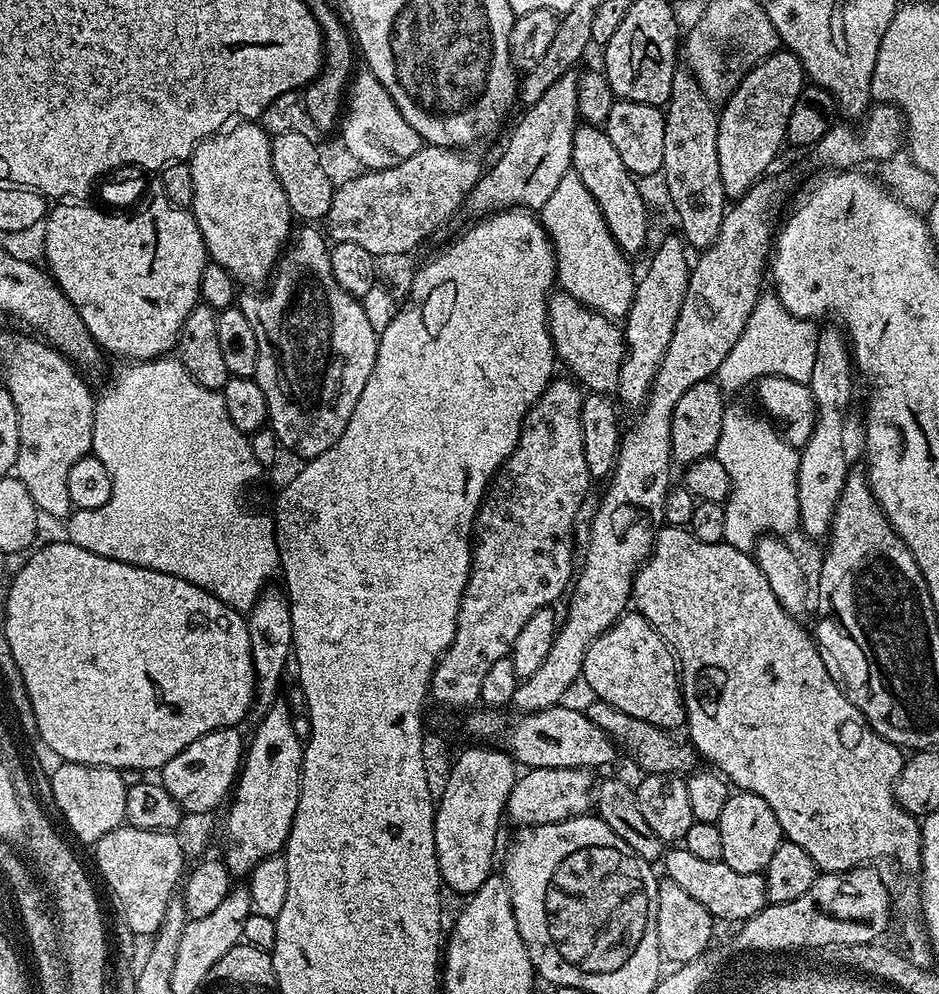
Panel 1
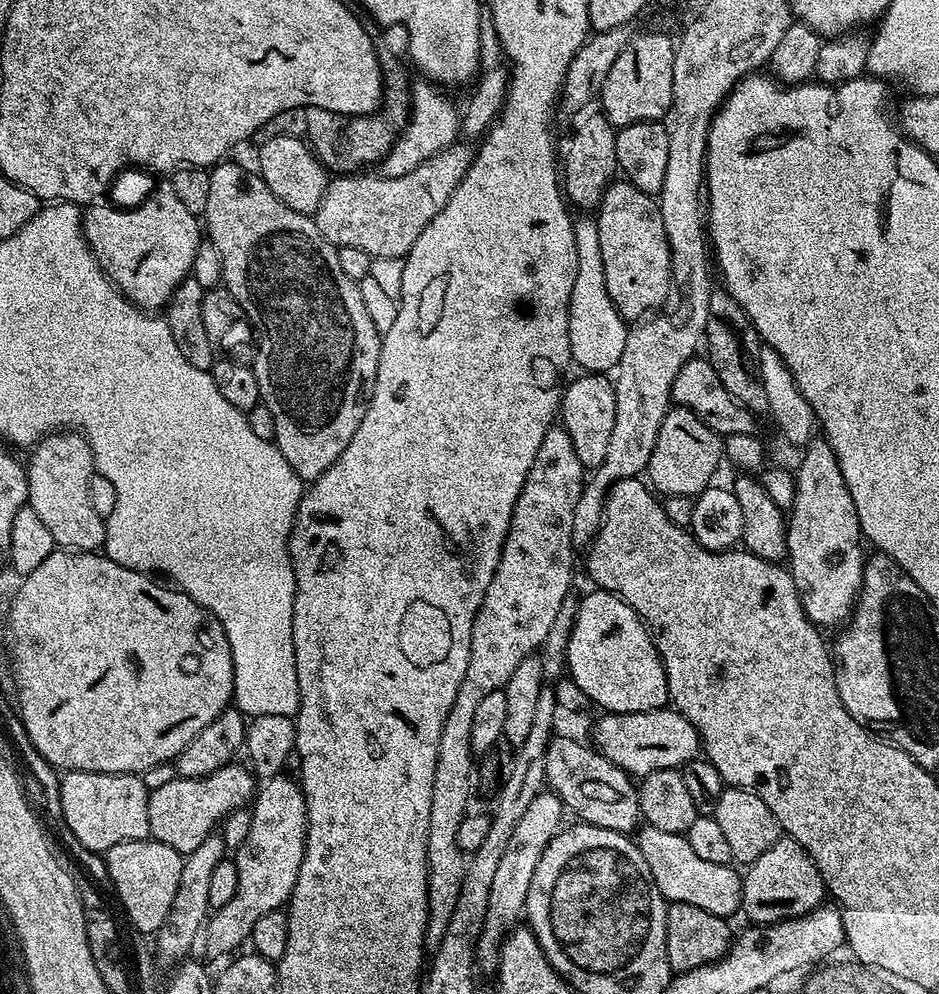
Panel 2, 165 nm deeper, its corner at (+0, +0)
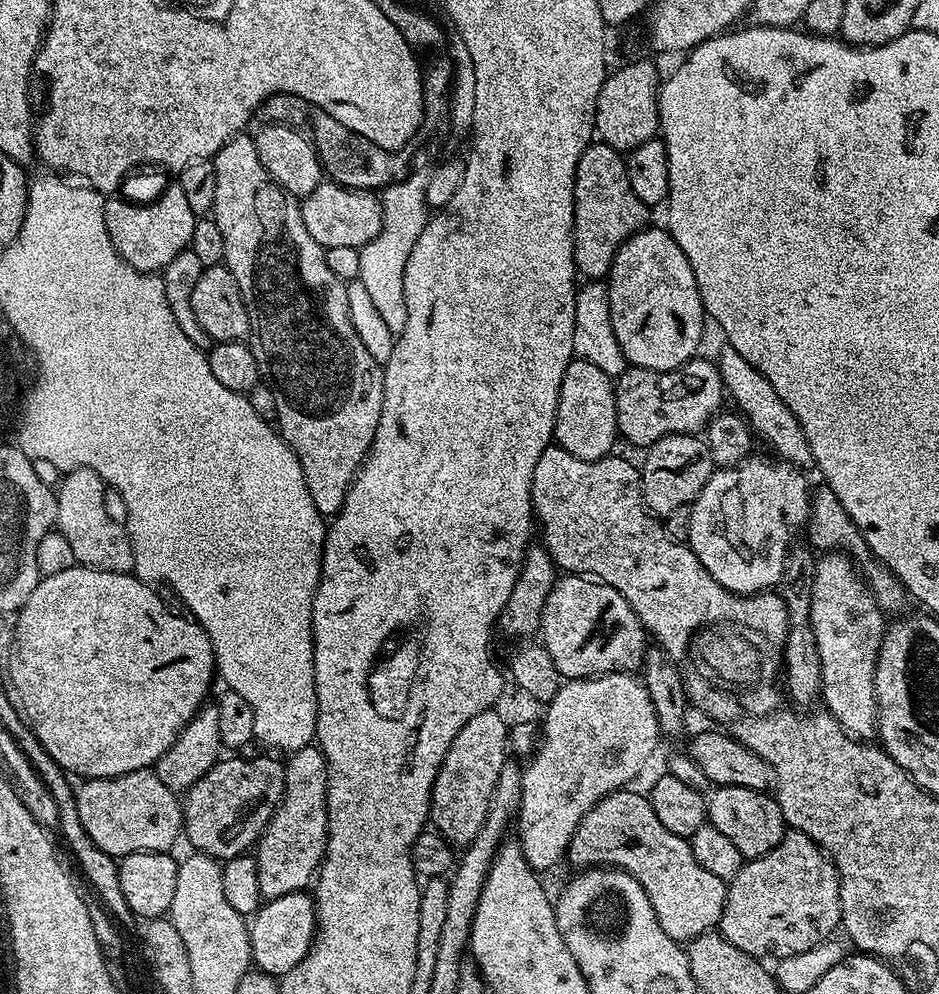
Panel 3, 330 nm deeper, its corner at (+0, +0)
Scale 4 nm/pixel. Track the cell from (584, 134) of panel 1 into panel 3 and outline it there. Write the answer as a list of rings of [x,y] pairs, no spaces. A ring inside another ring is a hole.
[[[645,226],[635,232],[625,244],[616,251],[612,269],[608,271],[606,283],[610,298],[610,322],[614,322],[614,338],[622,346],[622,354],[633,368],[645,368],[655,372],[669,372],[681,368],[685,362],[693,359],[700,348],[700,339],[704,336],[706,313],[704,303],[690,270],[682,246],[663,227]]]

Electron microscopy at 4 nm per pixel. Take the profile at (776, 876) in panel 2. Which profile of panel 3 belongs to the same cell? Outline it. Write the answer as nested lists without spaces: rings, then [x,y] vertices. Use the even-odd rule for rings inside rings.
[[[795,830],[785,831],[784,837],[770,850],[758,858],[745,862],[742,870],[727,881],[726,902],[718,925],[720,935],[738,950],[757,958],[772,956],[779,958],[790,954],[802,954],[810,946],[818,946],[841,927],[840,923],[840,876],[836,872],[831,856],[806,834]]]

